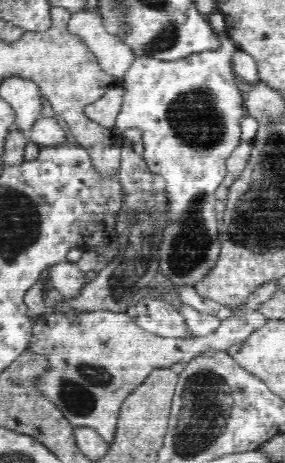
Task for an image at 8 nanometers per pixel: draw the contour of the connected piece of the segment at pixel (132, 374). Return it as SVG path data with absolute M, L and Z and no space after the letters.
M57 311L57 315L49 315L45 321L34 325L34 333L29 341L27 351L43 355L48 361L48 371L37 375L37 390L63 412L63 416L75 428L91 428L106 441L109 446L116 437L118 417L125 398L144 383L153 372L171 368L180 362L189 362L193 357L206 351L228 351L229 347L243 343L255 331L258 331L268 320L259 311L234 317L232 314L220 324L213 334L203 338L165 338L139 328L127 313L117 314L109 311L79 312L77 315L65 315Z

